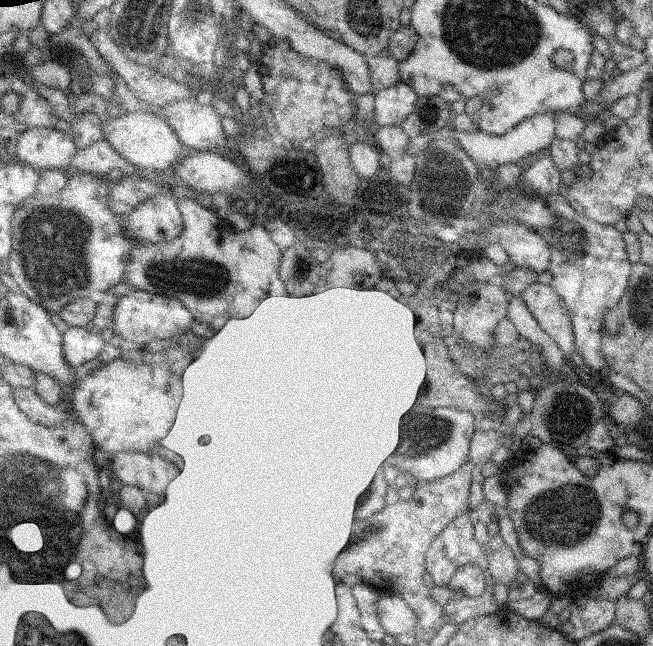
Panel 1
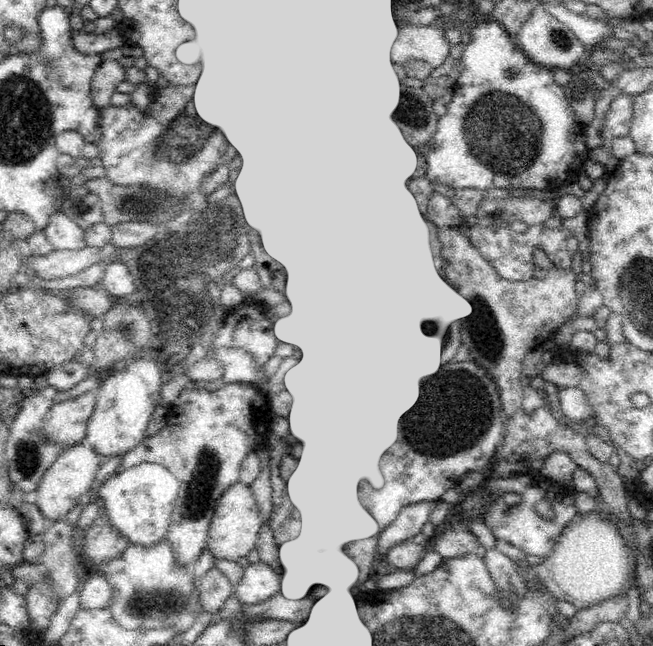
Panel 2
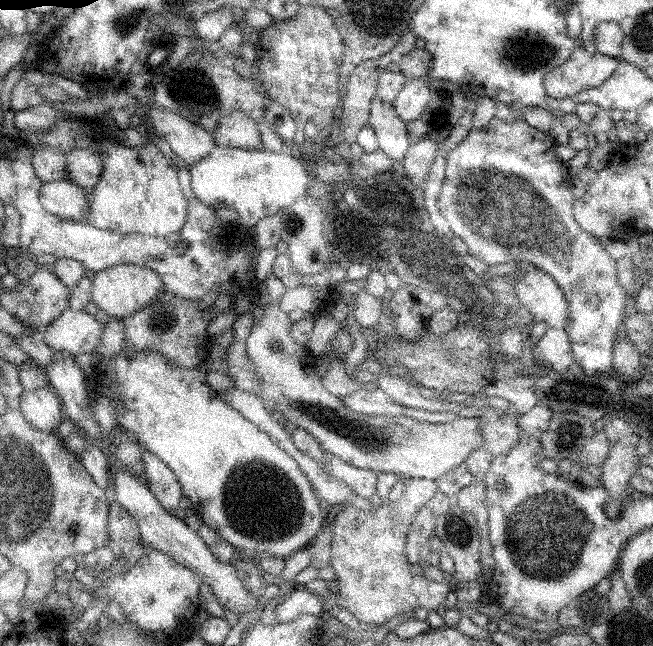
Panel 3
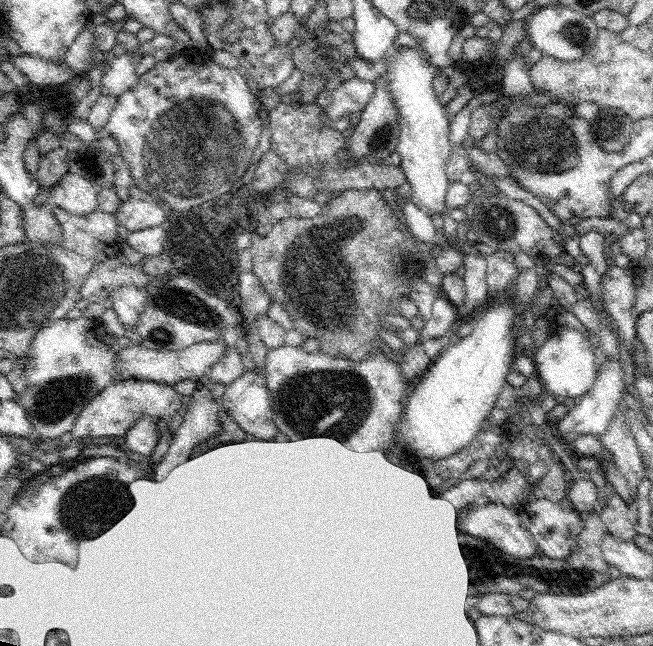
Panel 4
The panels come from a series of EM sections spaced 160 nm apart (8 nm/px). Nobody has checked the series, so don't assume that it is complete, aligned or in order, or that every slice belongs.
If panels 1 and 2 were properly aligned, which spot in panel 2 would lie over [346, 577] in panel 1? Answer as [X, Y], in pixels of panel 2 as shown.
[525, 365]

